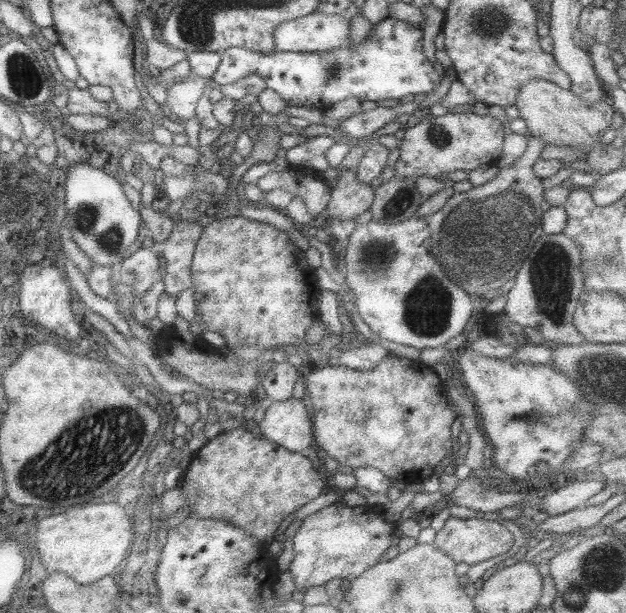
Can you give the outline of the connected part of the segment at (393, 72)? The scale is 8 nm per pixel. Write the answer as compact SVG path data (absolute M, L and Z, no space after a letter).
M389 17L372 25L361 42L352 48L349 46L349 39L346 39L339 47L324 52L259 53L245 48L230 47L220 52L220 55L218 66L210 76L217 85L230 84L248 74L257 74L265 82L266 88L280 96L285 106L303 106L304 108L330 106L346 98L375 103L378 100L399 100L408 94L420 98L438 86L441 76L435 70L436 64L430 63L422 53L421 30Z

